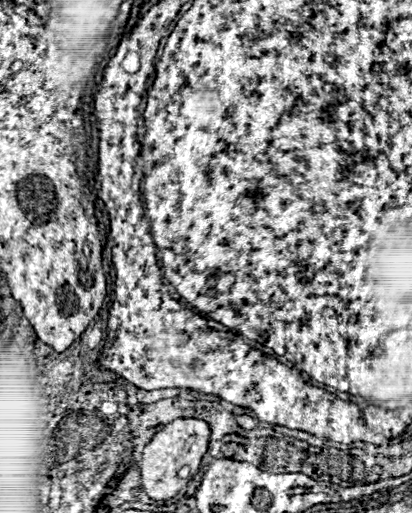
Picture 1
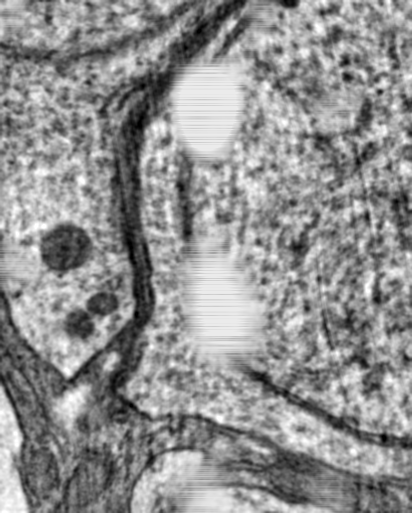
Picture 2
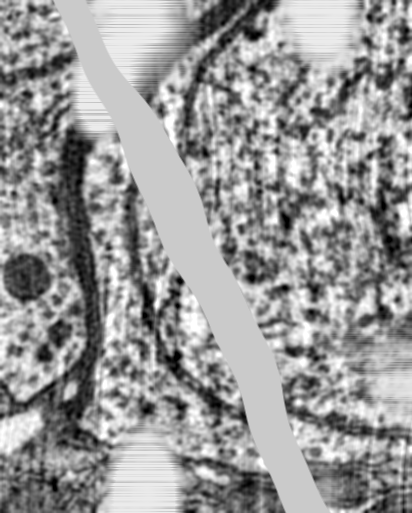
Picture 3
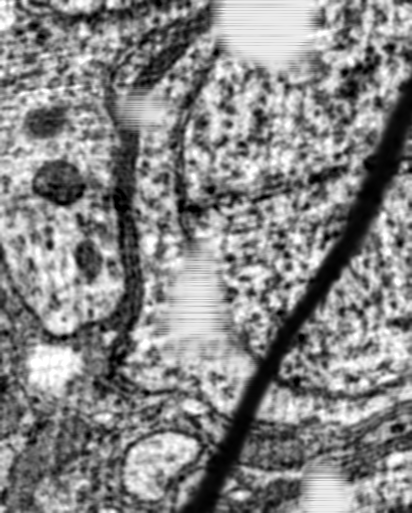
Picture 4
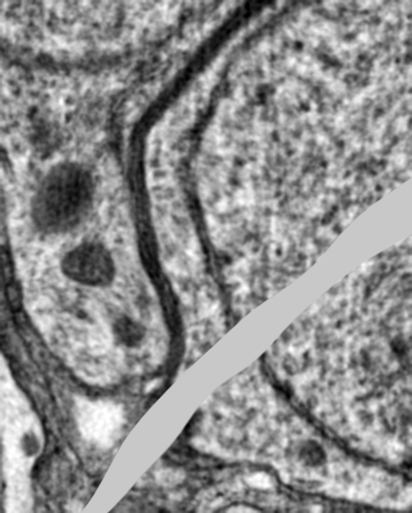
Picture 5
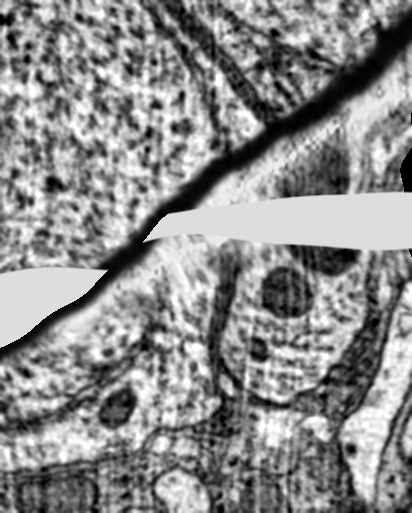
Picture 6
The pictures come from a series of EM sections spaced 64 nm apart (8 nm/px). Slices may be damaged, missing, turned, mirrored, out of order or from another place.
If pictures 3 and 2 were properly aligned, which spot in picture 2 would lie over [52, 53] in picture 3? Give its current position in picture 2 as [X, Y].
[120, 37]

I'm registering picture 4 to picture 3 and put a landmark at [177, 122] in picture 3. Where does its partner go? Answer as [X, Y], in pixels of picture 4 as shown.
[183, 92]

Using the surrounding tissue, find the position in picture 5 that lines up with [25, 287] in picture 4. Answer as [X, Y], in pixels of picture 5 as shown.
[51, 341]

